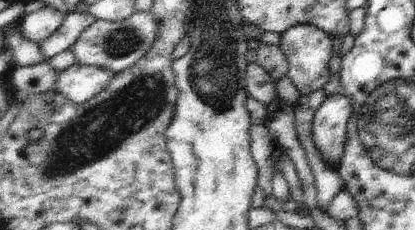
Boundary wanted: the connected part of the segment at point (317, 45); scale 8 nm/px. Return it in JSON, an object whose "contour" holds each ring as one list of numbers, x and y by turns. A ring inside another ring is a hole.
{"contour":[[299,24,285,32,279,44,290,61,289,76,302,95,311,95,324,89,325,86,315,86,321,78,329,74,331,78,331,58,333,58,333,36,318,28,317,25]]}

